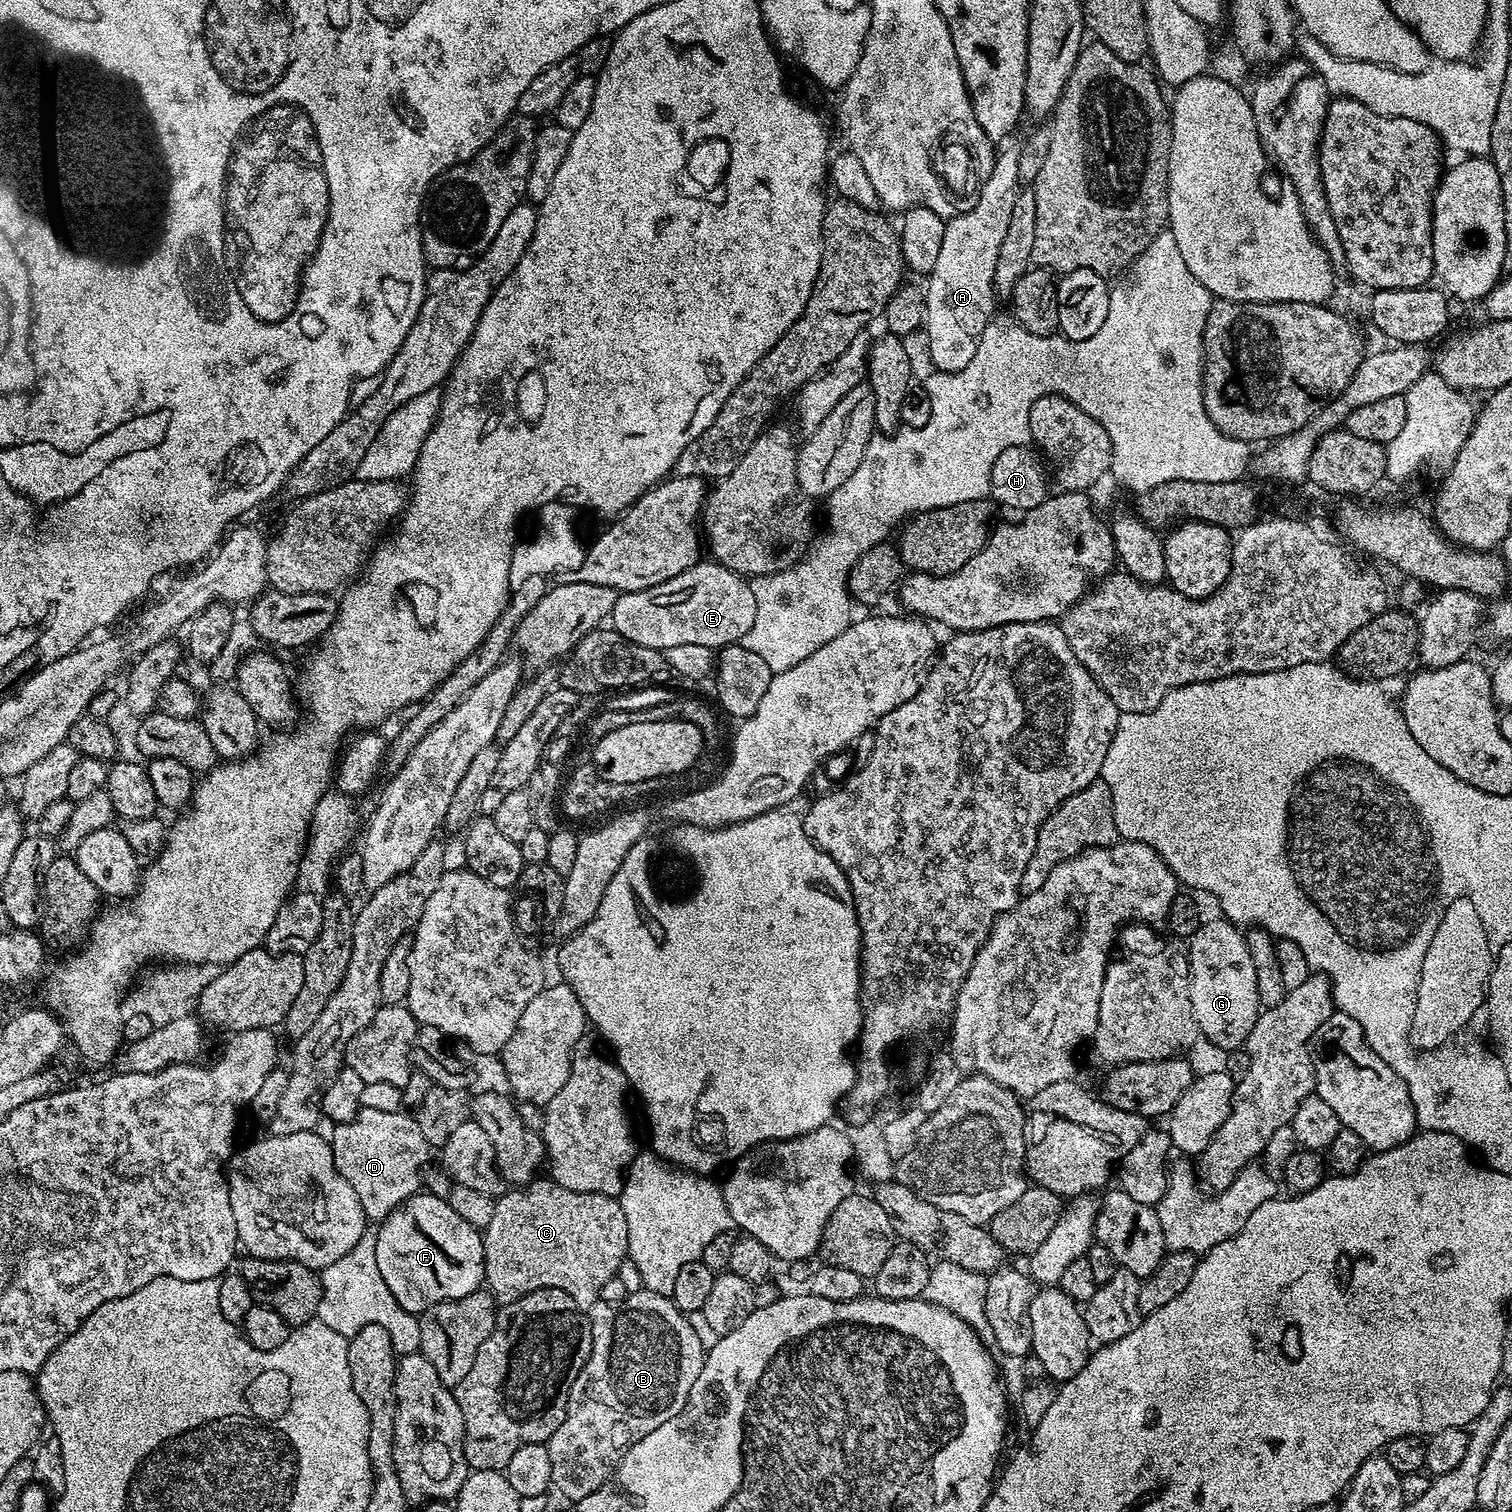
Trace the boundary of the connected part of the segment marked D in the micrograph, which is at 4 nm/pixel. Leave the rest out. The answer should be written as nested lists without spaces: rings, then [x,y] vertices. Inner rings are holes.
[[[369,1107],[361,1108],[358,1115],[356,1115],[350,1122],[340,1123],[335,1125],[332,1129],[332,1136],[330,1135],[329,1144],[332,1147],[332,1157],[335,1160],[335,1168],[344,1178],[346,1182],[350,1183],[350,1186],[353,1187],[354,1192],[358,1195],[358,1200],[362,1204],[363,1212],[365,1217],[373,1222],[379,1222],[389,1215],[398,1205],[403,1204],[411,1196],[415,1196],[417,1192],[421,1189],[424,1173],[422,1174],[422,1168],[425,1166],[430,1152],[432,1152],[432,1146],[426,1142],[426,1138],[423,1137],[422,1128],[418,1125],[416,1118],[408,1112],[399,1111],[384,1111],[384,1110],[375,1110]]]

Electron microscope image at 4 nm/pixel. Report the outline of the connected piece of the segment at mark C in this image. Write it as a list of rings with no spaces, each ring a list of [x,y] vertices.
[[[537,1178],[527,1186],[516,1186],[495,1197],[496,1205],[490,1226],[482,1229],[484,1237],[484,1278],[487,1291],[503,1306],[539,1288],[557,1288],[581,1306],[591,1306],[601,1299],[604,1287],[626,1264],[628,1231],[626,1214],[615,1196],[586,1194],[566,1190],[551,1178]]]

